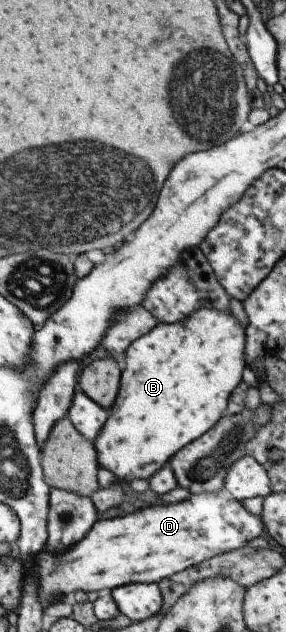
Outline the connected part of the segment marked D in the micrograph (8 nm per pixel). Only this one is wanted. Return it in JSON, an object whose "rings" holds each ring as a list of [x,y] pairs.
{"rings":[[[190,493],[189,497],[179,502],[162,505],[154,503],[151,507],[140,509],[122,517],[97,521],[94,528],[86,535],[82,542],[66,549],[64,553],[42,551],[36,561],[32,575],[38,579],[40,585],[40,601],[46,608],[56,601],[56,597],[66,597],[71,600],[76,591],[92,593],[96,591],[114,591],[116,587],[130,583],[160,583],[168,577],[216,555],[244,547],[246,543],[258,538],[266,529],[262,525],[259,515],[247,512],[236,499],[228,500],[223,493]]]}

